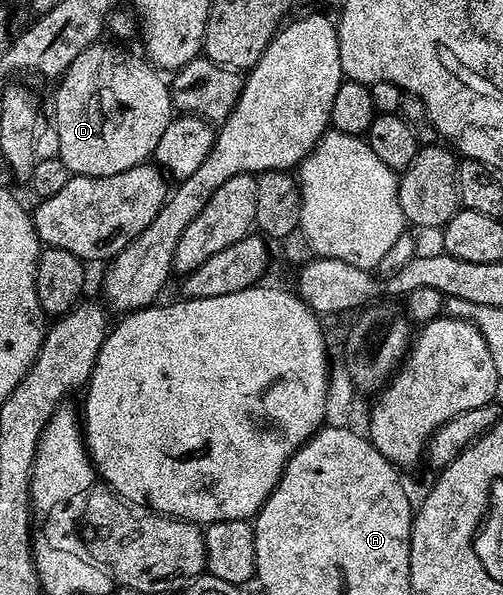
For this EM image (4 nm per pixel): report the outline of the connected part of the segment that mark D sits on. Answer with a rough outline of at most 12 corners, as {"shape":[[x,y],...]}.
{"shape":[[98,42],[56,85],[72,175],[144,163],[175,112],[148,59]]}

